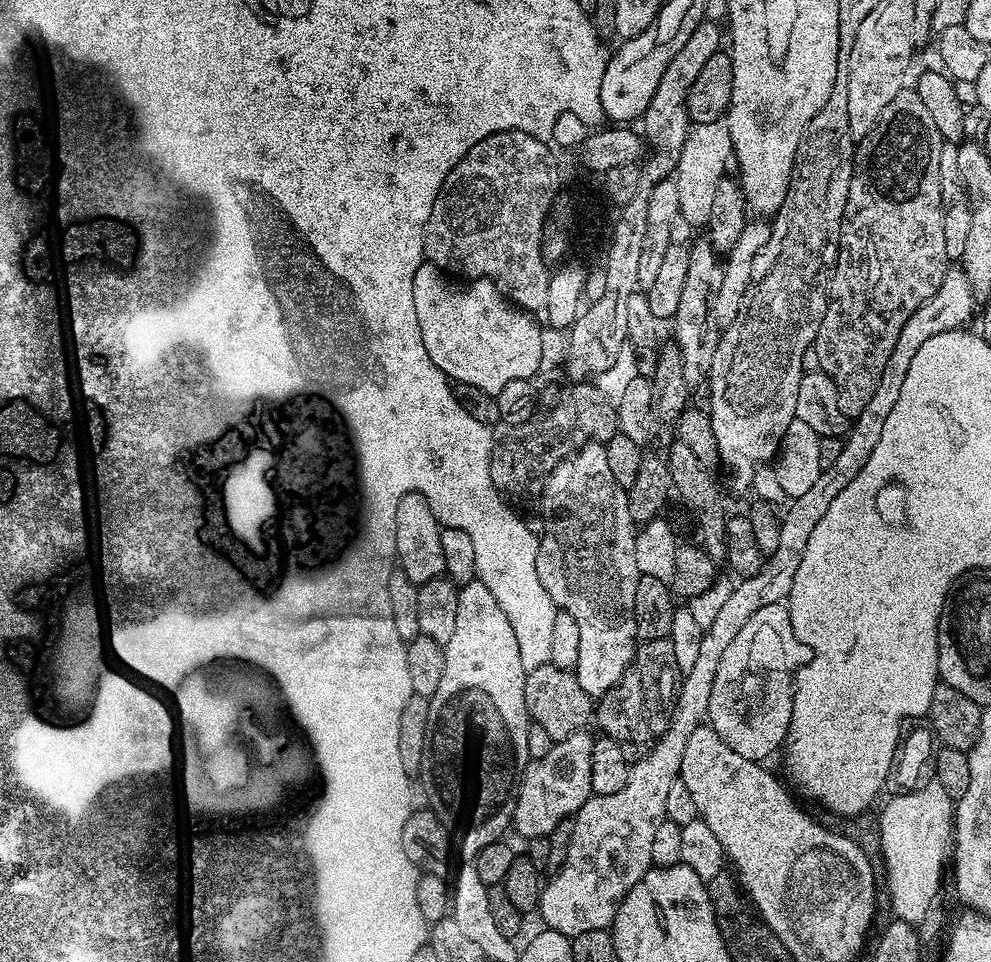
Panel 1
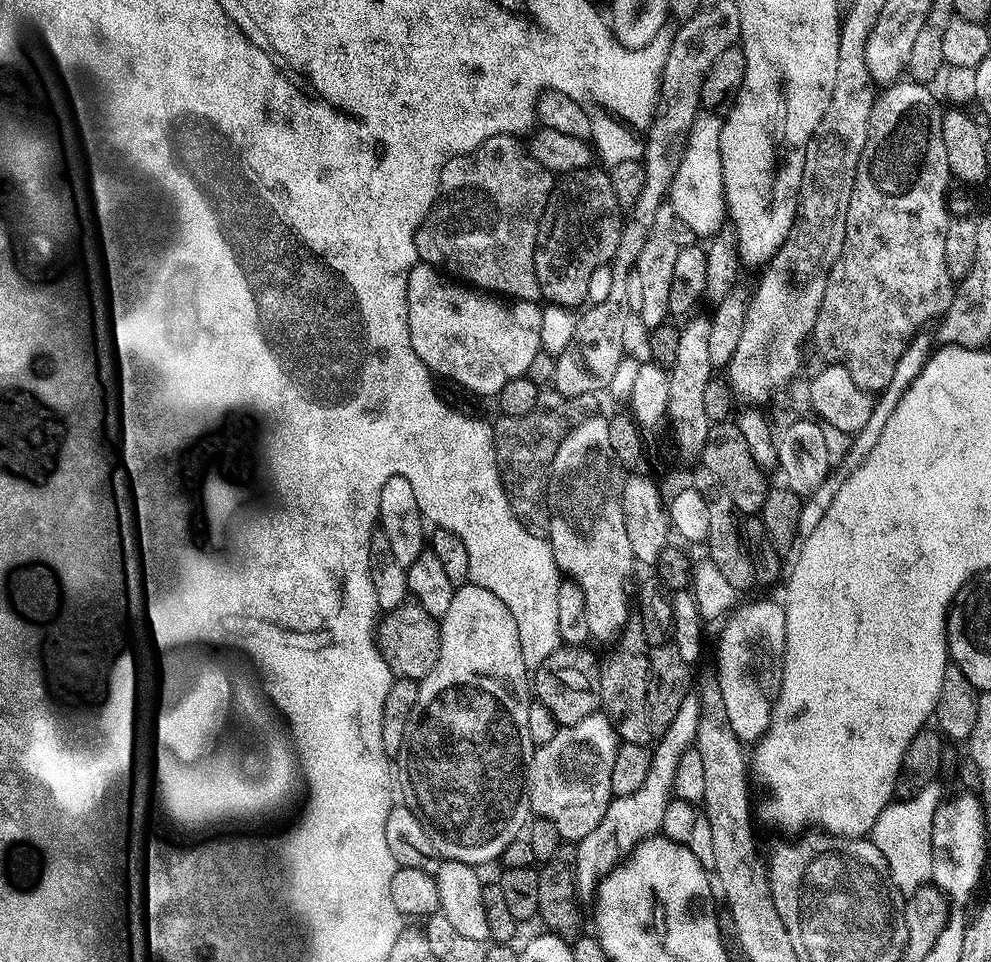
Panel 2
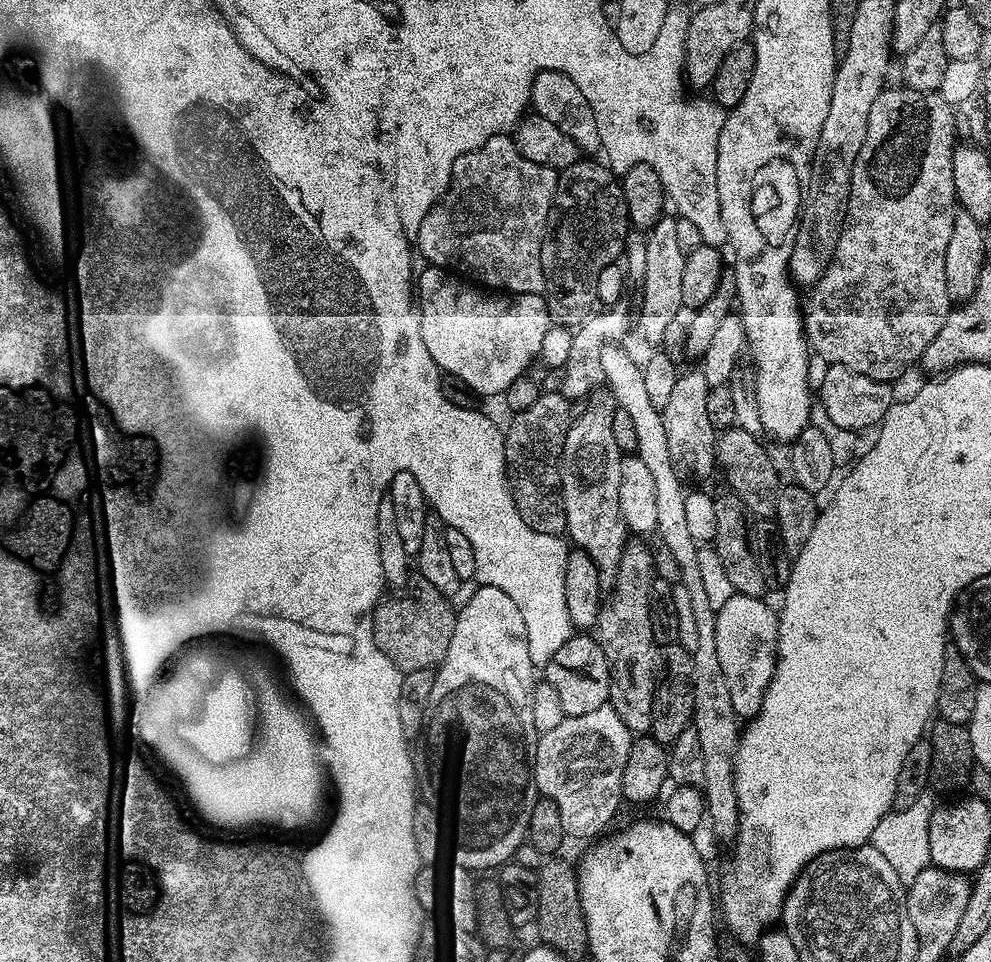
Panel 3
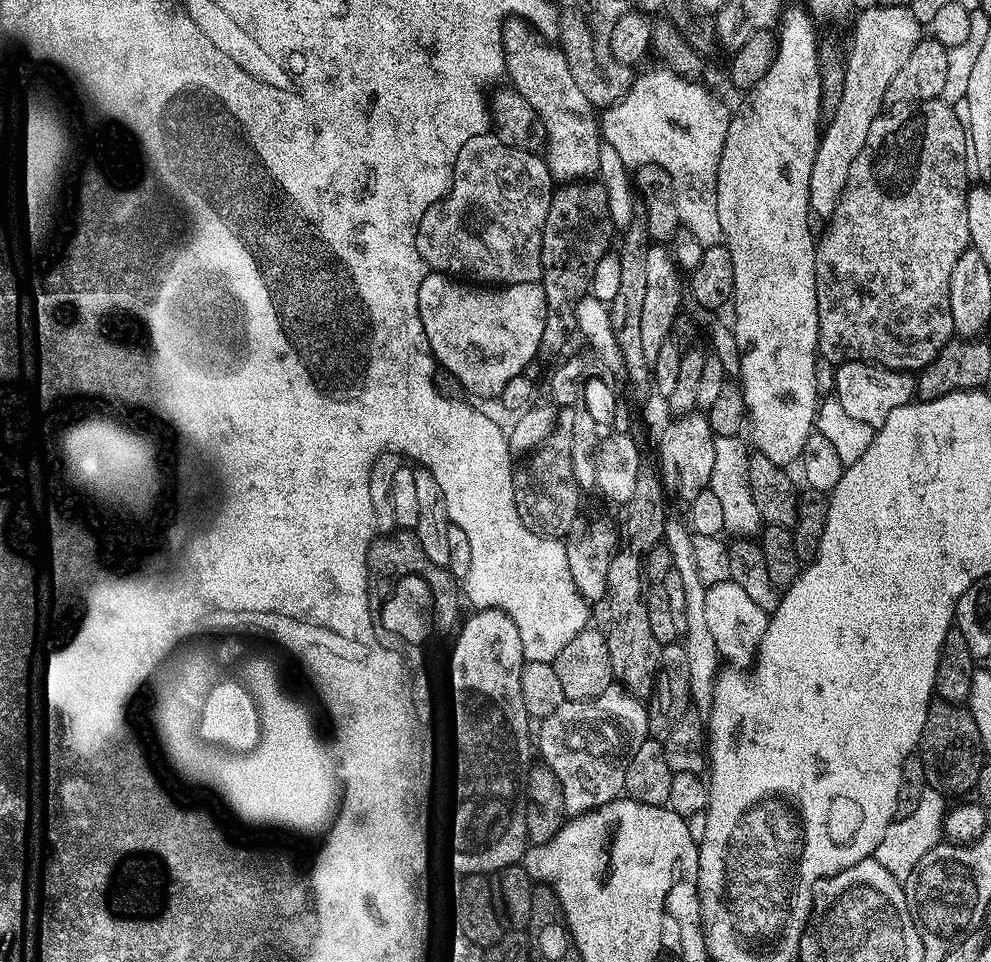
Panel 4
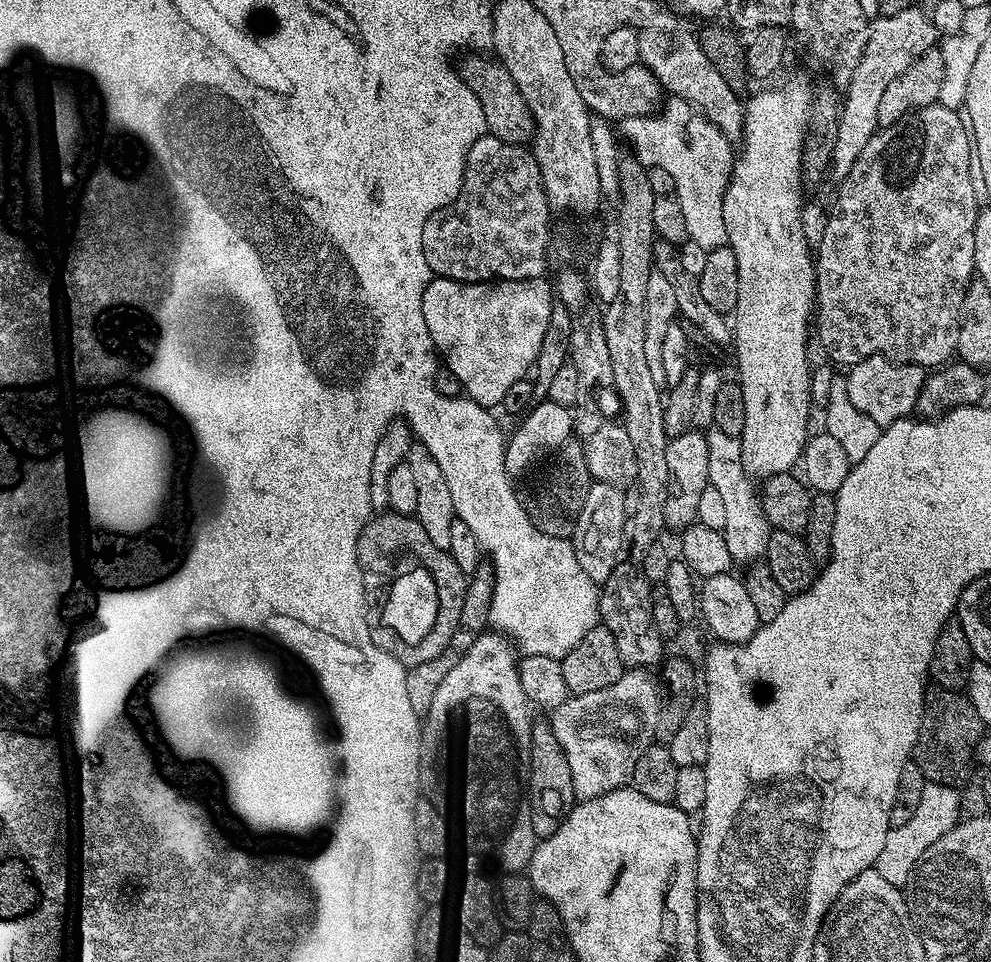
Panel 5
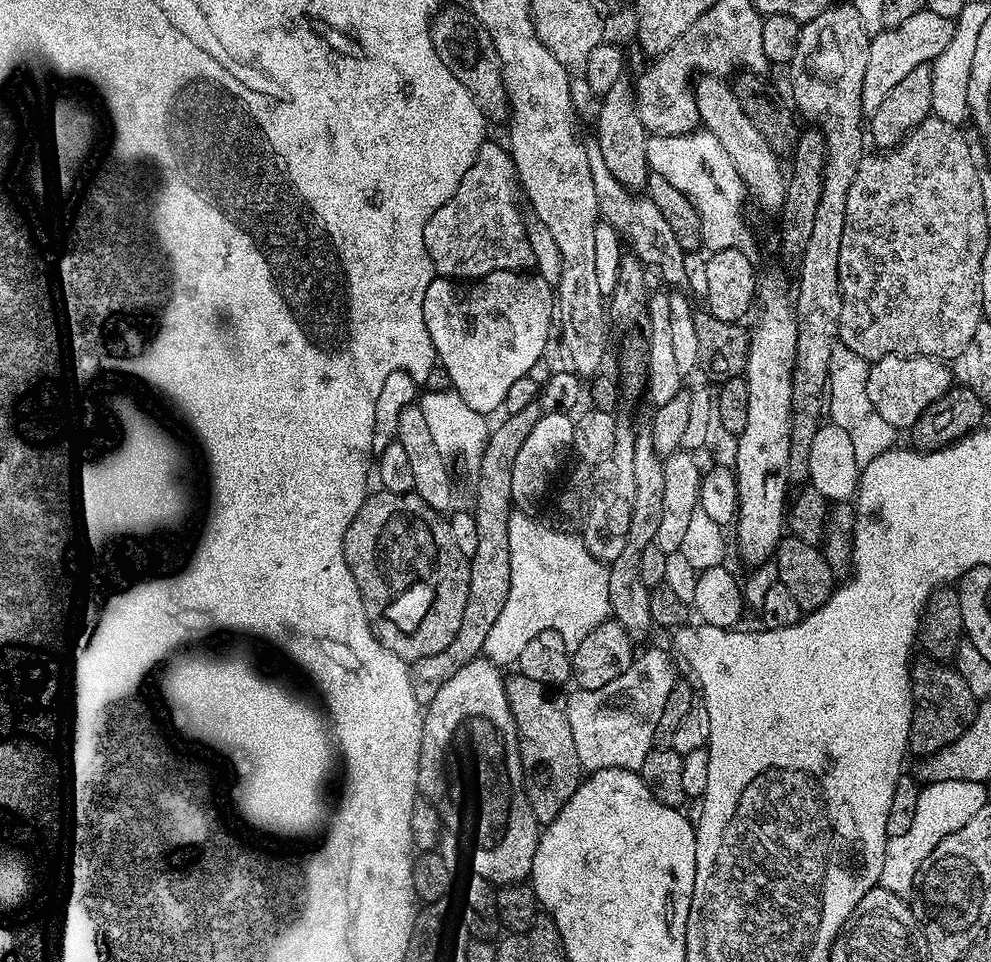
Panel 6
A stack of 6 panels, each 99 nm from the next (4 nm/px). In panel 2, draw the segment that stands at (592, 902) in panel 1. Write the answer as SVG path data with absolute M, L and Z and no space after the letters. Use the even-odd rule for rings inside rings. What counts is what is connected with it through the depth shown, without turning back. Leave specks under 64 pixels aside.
M928 330L917 332L906 346L906 350L902 350L902 358L898 358L898 364L894 366L894 374L890 377L890 386L883 388L875 397L870 418L867 419L866 426L862 426L862 430L858 430L852 436L845 458L829 471L828 476L822 482L822 486L818 486L818 490L814 490L809 496L803 497L796 523L797 533L801 537L809 536L814 530L814 526L818 526L818 522L822 522L826 510L830 510L830 502L834 502L834 494L838 494L838 489L842 487L842 482L846 482L846 478L850 478L850 474L854 474L854 470L858 470L858 466L862 466L862 462L866 462L870 450L874 450L874 446L878 443L878 438L882 435L882 430L886 427L890 414L894 414L898 402L902 402L902 394L906 394L906 390L914 382L914 378L918 378L918 374L926 366L926 362L932 356L933 351L934 336ZM695 691L688 692L682 701L682 706L678 709L678 714L674 717L674 722L666 726L666 734L659 736L651 749L650 770L647 771L646 780L642 782L642 786L638 786L634 794L617 796L609 800L594 830L590 830L590 834L586 834L578 841L576 844L577 897L595 897L596 889L600 887L602 881L623 864L644 840L659 833L662 814L666 814L668 801L673 799L672 787L674 774L678 771L678 761L681 760L682 754L686 754L686 750L696 743L701 714L699 695Z

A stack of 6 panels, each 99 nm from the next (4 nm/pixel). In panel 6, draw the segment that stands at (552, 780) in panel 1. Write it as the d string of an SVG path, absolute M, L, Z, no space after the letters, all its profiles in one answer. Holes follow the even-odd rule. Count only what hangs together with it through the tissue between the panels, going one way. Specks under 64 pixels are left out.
M648 648L641 656L639 653L631 666L614 678L614 682L598 690L581 688L573 691L573 696L566 700L566 709L581 769L588 774L607 768L625 768L631 772L640 769L642 762L646 762L646 754L654 747L656 723L662 718L666 698L670 698L670 690L674 690L677 679L675 662L662 649Z

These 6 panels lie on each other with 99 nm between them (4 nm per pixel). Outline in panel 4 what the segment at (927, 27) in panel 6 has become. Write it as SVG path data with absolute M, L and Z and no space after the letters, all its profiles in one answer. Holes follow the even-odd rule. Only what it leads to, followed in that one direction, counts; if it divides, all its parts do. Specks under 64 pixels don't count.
M873 6L859 13L856 29L850 36L846 82L842 86L842 102L827 121L820 137L820 145L814 158L814 170L810 170L810 198L808 207L813 217L821 216L824 222L832 219L834 210L846 190L846 178L850 178L850 166L858 158L858 150L870 134L870 122L880 115L888 98L888 87L894 82L894 74L902 70L914 46L922 38L922 26L914 18L911 7Z

